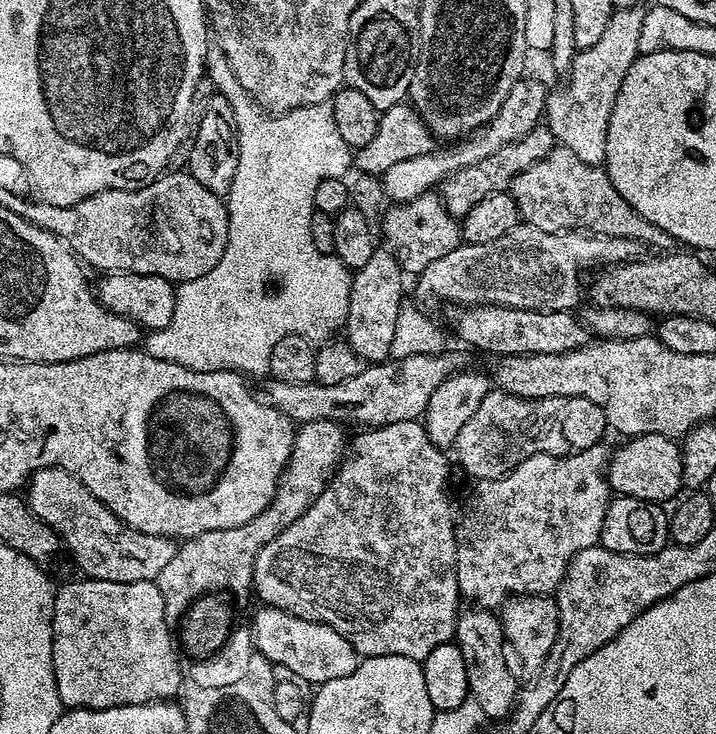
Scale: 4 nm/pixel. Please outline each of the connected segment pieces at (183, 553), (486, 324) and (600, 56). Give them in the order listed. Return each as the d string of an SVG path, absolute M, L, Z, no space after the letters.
M315 420L299 425L295 429L296 437L292 443L290 458L286 462L284 473L280 475L276 492L269 504L261 512L254 514L254 518L250 518L248 522L242 522L240 526L230 526L226 530L210 530L197 536L189 536L177 547L174 558L170 558L170 562L166 562L166 566L162 566L162 570L156 575L154 581L162 594L168 625L179 625L187 613L188 607L205 593L219 593L221 590L228 590L226 588L251 589L253 587L254 562L258 558L262 546L266 546L266 542L274 542L274 538L278 538L278 534L282 534L282 530L286 530L286 526L290 526L300 518L318 498L318 494L326 483L324 472L331 473L337 467L338 461L345 451L346 436L344 440L344 432L345 429L333 420Z
M473 304L459 309L456 332L472 348L494 352L495 357L569 352L589 343L590 332L567 312L539 312L537 308L506 308L499 304Z
M637 6L635 8L622 8L613 11L610 18L610 26L606 26L601 40L594 42L594 46L581 48L572 59L570 70L566 73L565 82L561 88L556 88L547 93L544 101L543 119L546 121L548 129L554 134L557 145L561 148L574 150L578 158L587 164L603 165L606 158L606 134L610 126L610 114L614 110L614 102L618 98L618 90L622 90L622 78L626 78L626 70L636 61L636 57L641 55L638 46L638 38L642 34L642 18L645 9Z

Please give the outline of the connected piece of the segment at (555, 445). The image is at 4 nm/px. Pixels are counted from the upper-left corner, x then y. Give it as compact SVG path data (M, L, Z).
M489 390L470 422L462 426L454 452L460 455L465 470L480 480L505 476L534 454L569 455L566 434L562 434L563 409L564 400L559 396L524 398L503 390Z

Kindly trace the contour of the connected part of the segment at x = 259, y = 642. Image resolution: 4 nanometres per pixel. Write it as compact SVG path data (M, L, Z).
M260 606L250 621L252 637L258 650L274 666L280 664L289 668L293 677L301 681L309 680L312 686L319 686L330 682L334 678L346 678L360 665L361 657L356 647L348 641L338 630L313 620L304 620L301 616L293 616L291 612L284 612L280 608Z

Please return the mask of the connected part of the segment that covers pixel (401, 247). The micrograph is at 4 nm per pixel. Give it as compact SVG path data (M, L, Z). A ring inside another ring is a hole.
M435 191L422 194L404 204L393 203L379 221L378 232L383 243L384 240L388 243L385 244L387 251L399 262L405 274L424 272L430 262L438 262L438 258L450 254L450 250L462 242L460 220L448 213Z

